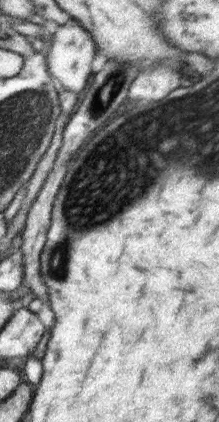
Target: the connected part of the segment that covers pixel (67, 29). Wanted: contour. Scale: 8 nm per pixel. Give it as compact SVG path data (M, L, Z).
M80 23L58 25L53 37L54 39L47 52L48 71L54 78L60 80L60 84L65 90L74 91L78 94L84 88L87 88L94 74L90 69L96 53L94 39Z

